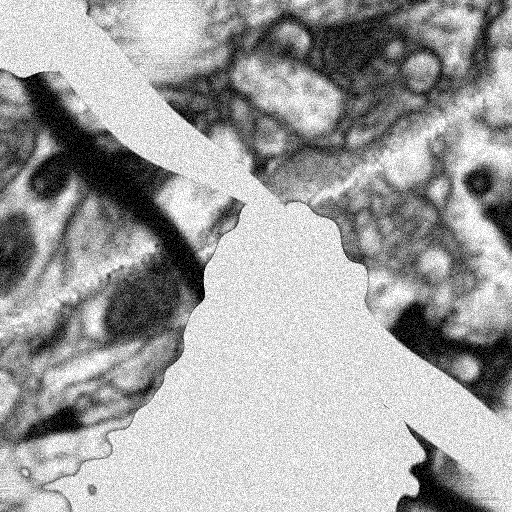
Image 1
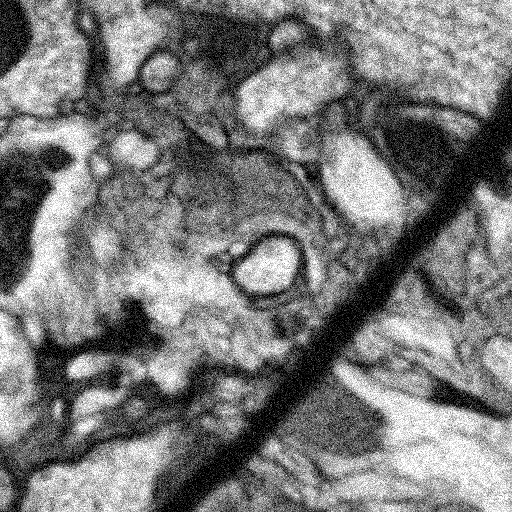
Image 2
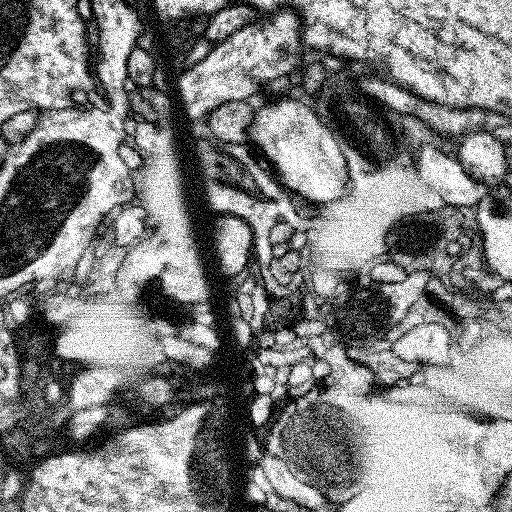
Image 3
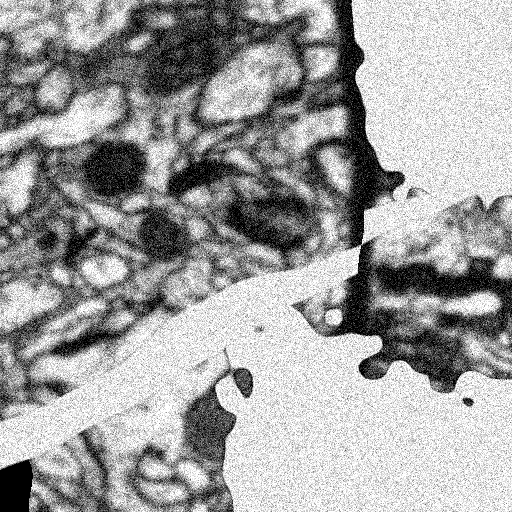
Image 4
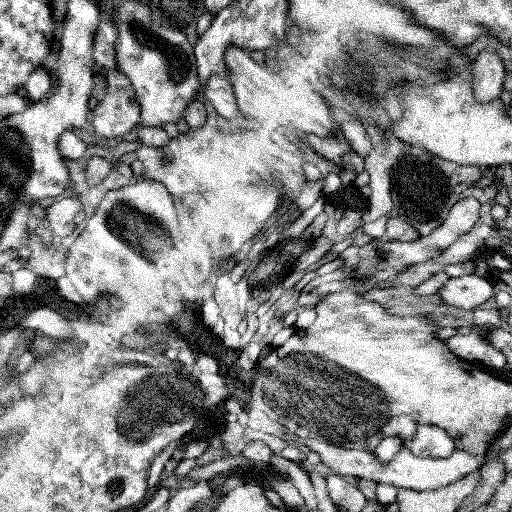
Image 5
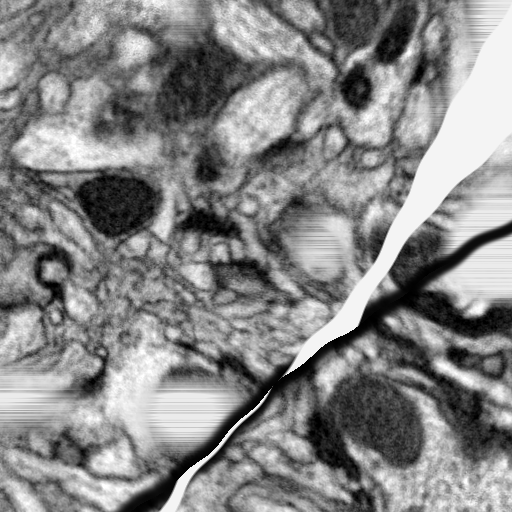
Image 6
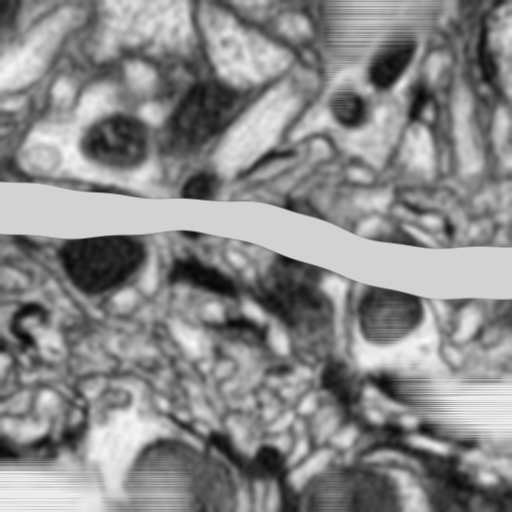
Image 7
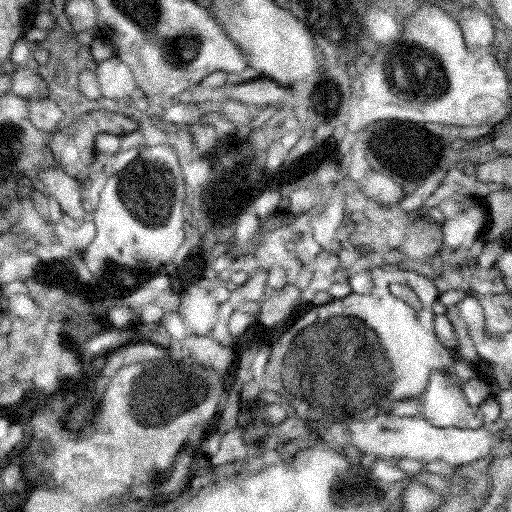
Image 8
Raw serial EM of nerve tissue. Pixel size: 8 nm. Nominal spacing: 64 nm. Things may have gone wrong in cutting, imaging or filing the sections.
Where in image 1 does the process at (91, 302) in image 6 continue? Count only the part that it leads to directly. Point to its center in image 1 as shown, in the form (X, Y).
(87, 366)

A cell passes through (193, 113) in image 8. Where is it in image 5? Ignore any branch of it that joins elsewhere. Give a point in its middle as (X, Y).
(152, 138)

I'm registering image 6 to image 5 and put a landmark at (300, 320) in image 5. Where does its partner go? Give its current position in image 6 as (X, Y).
(181, 336)

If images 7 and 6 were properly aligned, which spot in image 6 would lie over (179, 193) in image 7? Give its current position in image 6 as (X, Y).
(193, 166)

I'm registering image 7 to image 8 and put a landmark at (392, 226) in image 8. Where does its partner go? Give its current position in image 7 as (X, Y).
(116, 336)

